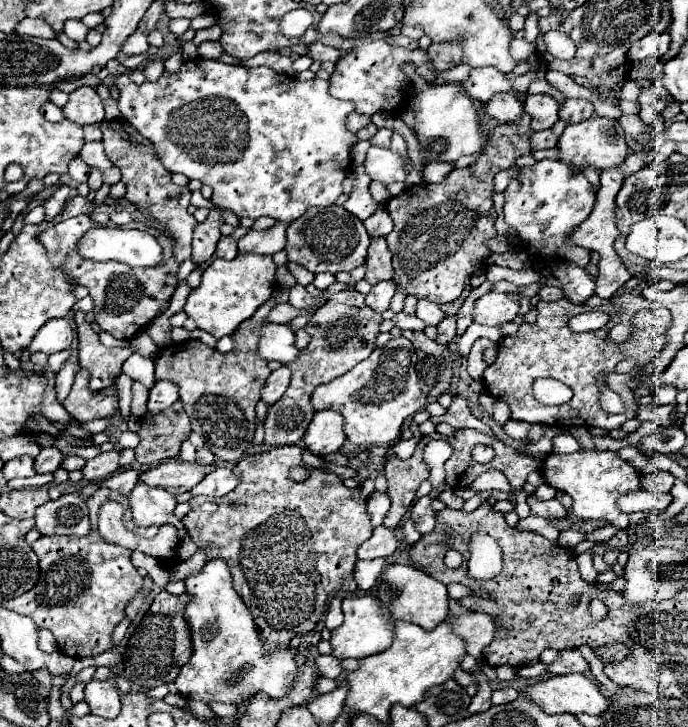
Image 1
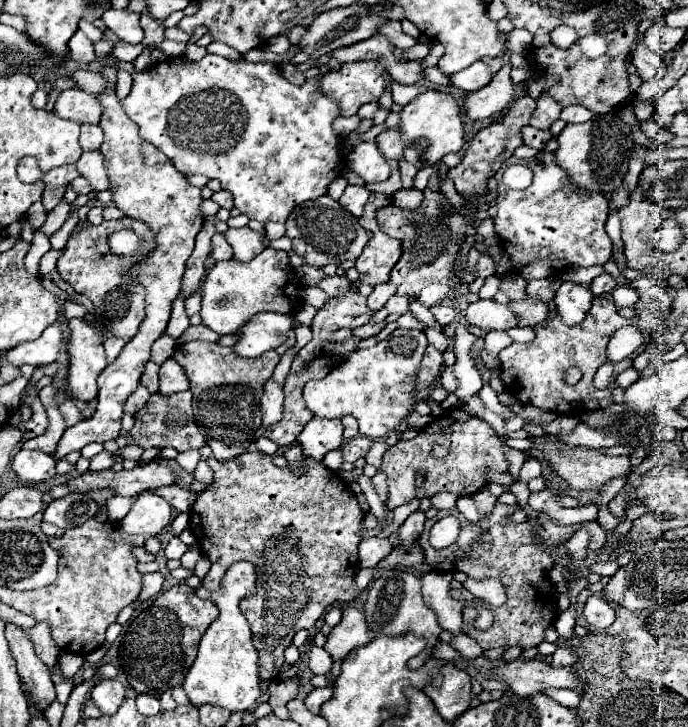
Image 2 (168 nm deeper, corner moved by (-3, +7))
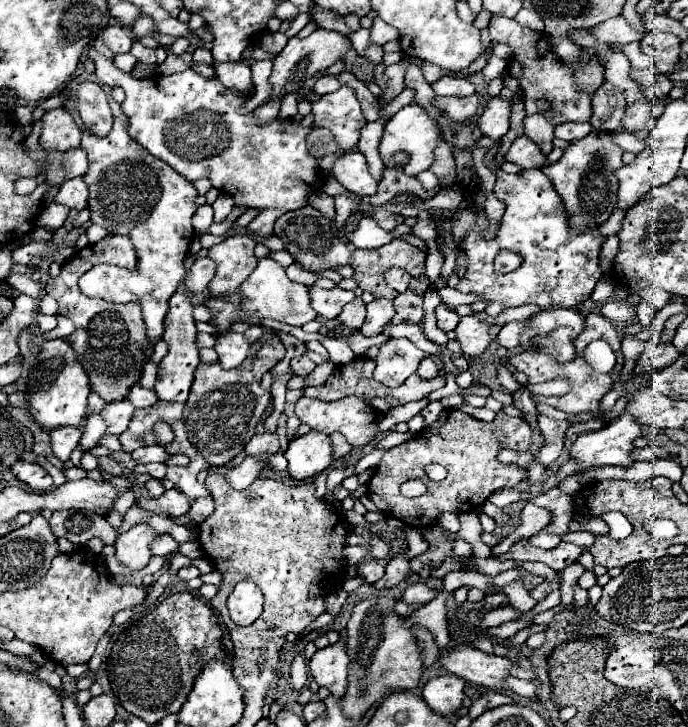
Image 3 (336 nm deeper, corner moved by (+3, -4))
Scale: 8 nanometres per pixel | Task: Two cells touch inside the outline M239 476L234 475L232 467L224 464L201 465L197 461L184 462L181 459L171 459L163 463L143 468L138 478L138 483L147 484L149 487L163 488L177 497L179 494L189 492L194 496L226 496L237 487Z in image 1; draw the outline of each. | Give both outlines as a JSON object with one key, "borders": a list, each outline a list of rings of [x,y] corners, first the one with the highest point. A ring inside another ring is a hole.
{"borders":[[[[171,459],[163,463],[143,468],[138,483],[149,487],[163,488],[177,497],[189,492],[199,484],[207,474],[214,471],[216,464],[201,465],[197,461],[184,462],[181,459]]],[[[217,464],[214,471],[210,472],[191,488],[190,493],[194,496],[226,496],[229,492],[232,492],[237,487],[239,476],[234,475],[232,467],[230,465]]]]}

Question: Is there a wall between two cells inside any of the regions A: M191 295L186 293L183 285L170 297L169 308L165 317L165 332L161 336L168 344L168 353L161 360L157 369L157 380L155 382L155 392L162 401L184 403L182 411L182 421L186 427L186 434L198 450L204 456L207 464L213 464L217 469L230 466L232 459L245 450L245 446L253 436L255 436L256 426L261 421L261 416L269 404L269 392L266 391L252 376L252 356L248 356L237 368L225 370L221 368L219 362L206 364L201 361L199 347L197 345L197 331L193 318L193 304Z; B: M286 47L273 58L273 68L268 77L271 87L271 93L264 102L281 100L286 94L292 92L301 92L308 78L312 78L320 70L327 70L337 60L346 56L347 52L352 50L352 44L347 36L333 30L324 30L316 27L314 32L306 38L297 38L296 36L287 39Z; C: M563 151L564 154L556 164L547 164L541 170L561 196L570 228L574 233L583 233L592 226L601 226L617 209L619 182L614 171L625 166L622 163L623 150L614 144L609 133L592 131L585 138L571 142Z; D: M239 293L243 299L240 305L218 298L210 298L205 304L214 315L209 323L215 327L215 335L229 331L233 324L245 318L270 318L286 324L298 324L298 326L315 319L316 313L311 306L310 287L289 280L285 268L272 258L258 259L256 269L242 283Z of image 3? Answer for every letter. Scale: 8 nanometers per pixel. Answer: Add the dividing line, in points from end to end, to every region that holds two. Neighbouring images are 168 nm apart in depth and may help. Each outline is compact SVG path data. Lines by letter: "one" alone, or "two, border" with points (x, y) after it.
A: two, border (200, 360), (195, 368), (188, 397), (184, 403)
B: one
C: one
D: one

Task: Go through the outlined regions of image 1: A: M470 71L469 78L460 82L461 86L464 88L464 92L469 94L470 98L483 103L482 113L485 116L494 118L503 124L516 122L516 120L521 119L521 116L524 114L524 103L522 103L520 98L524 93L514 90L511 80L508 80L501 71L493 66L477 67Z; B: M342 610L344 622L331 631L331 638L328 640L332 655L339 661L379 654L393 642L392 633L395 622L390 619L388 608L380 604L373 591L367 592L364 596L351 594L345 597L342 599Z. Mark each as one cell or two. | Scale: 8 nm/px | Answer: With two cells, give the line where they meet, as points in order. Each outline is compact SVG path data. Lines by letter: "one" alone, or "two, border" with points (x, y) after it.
A: two, border (519, 98), (512, 92), (499, 92), (484, 105)
B: one

